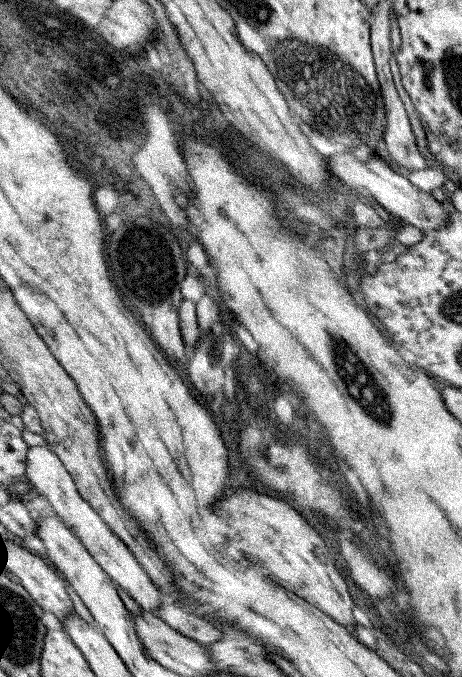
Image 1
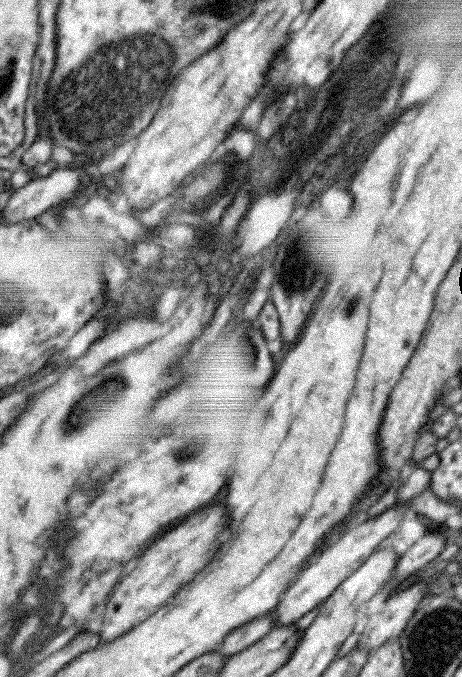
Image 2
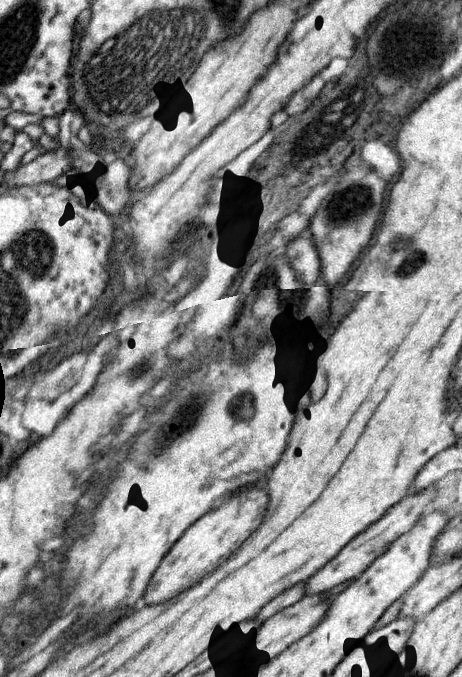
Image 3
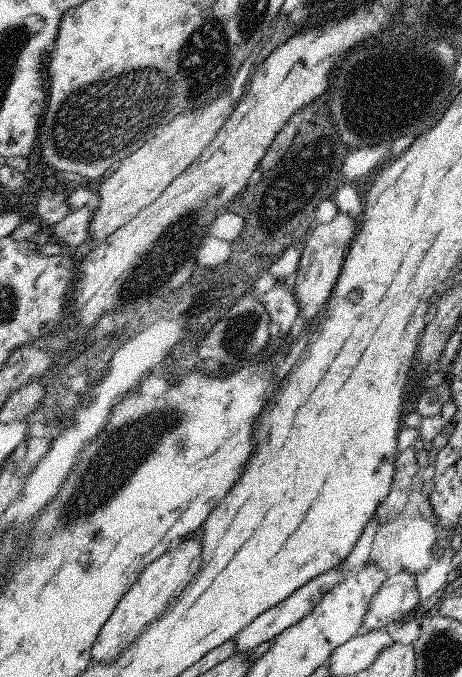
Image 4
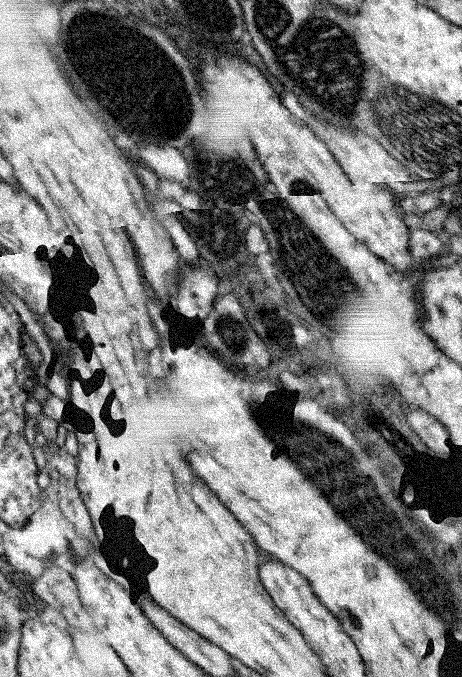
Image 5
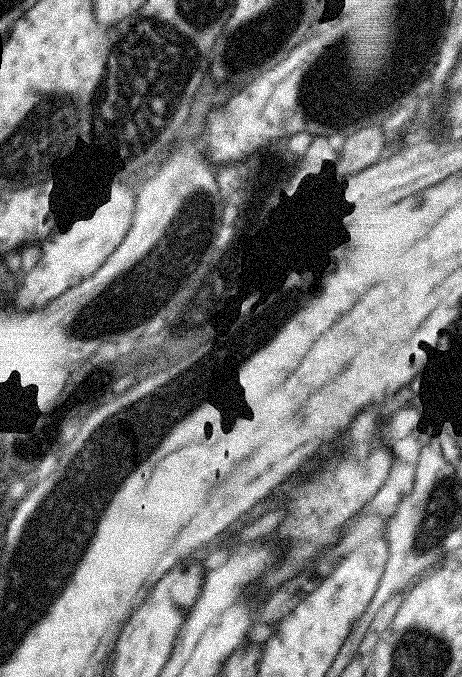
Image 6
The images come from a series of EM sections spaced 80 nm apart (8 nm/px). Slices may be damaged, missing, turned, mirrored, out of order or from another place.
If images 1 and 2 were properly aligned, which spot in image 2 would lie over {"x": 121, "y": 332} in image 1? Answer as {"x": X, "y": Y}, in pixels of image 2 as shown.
{"x": 331, "y": 333}

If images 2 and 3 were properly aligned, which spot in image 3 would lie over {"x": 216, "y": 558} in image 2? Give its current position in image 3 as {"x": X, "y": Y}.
{"x": 272, "y": 519}

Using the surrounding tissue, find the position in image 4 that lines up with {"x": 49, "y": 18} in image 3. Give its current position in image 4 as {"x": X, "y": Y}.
{"x": 26, "y": 58}

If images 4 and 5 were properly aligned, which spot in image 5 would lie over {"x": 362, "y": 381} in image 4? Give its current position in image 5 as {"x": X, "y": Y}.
{"x": 110, "y": 378}

